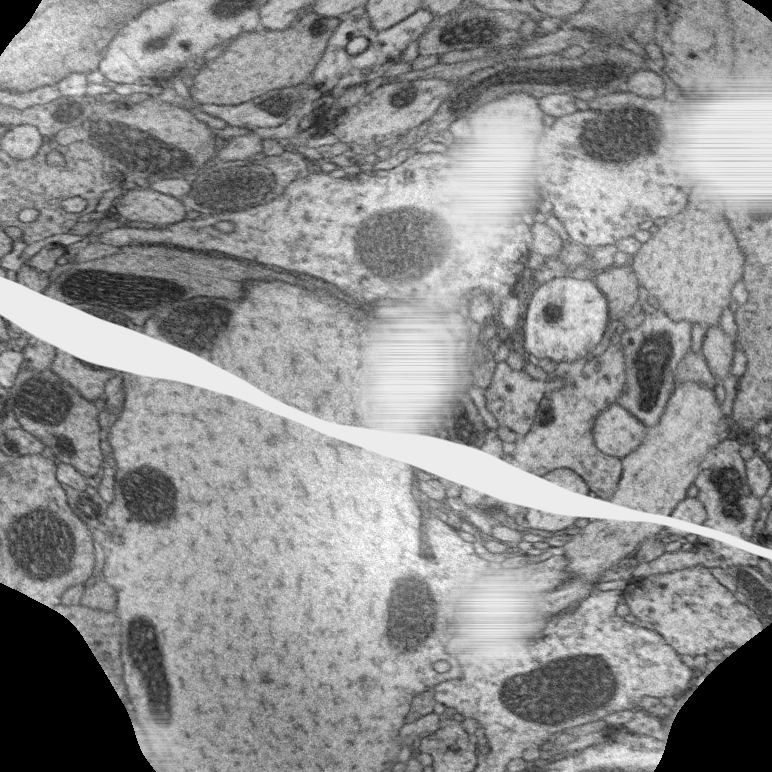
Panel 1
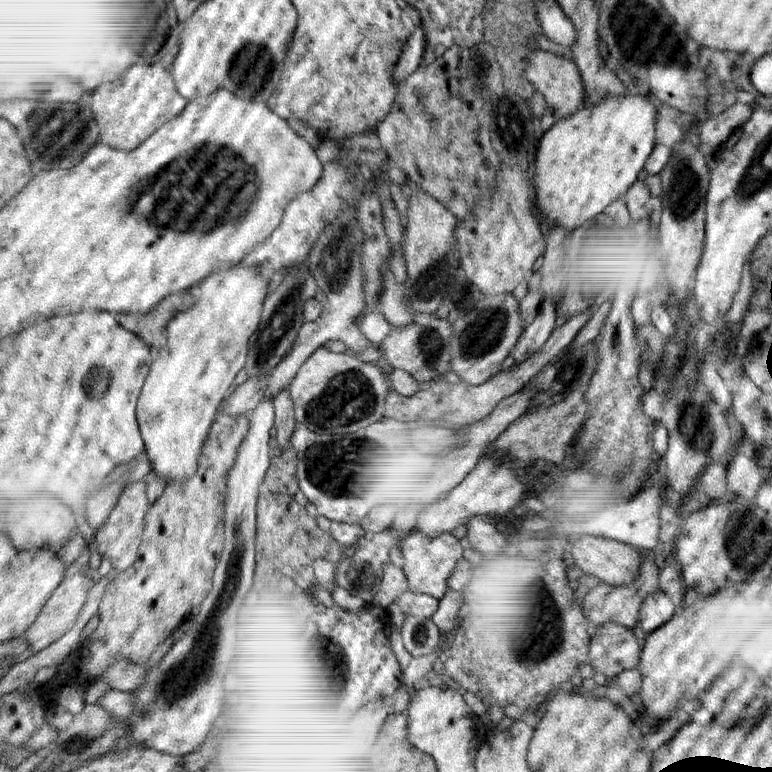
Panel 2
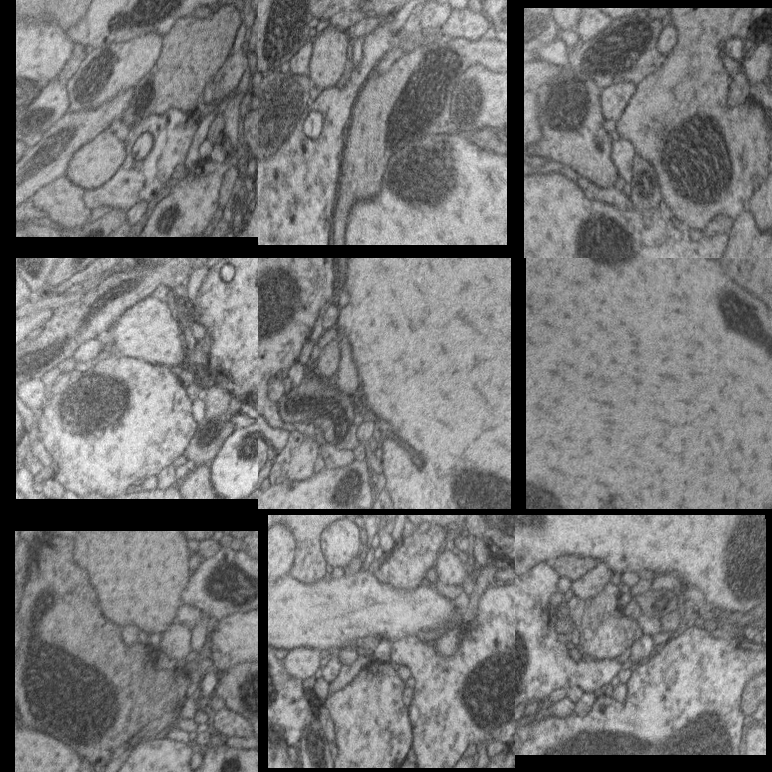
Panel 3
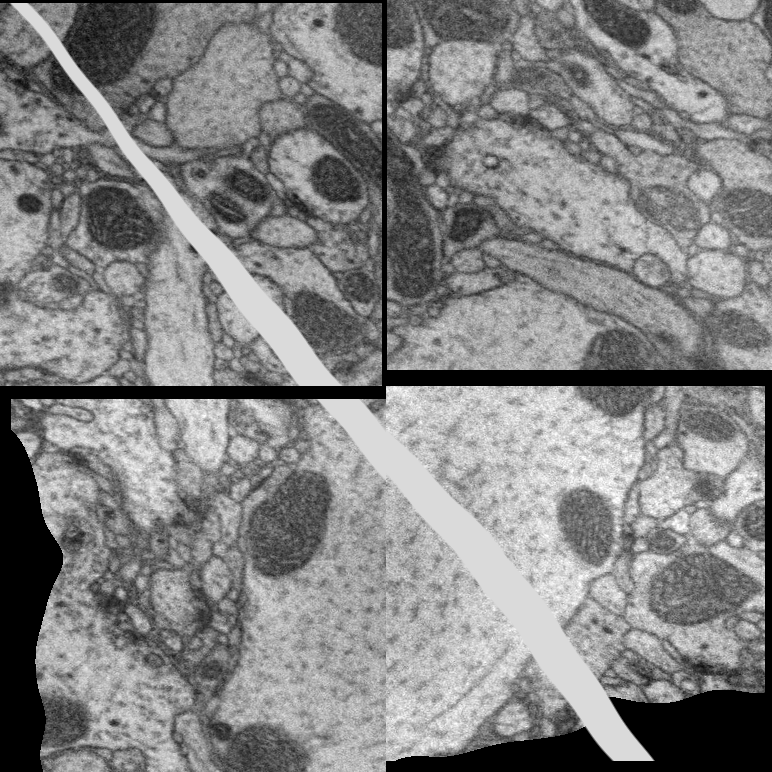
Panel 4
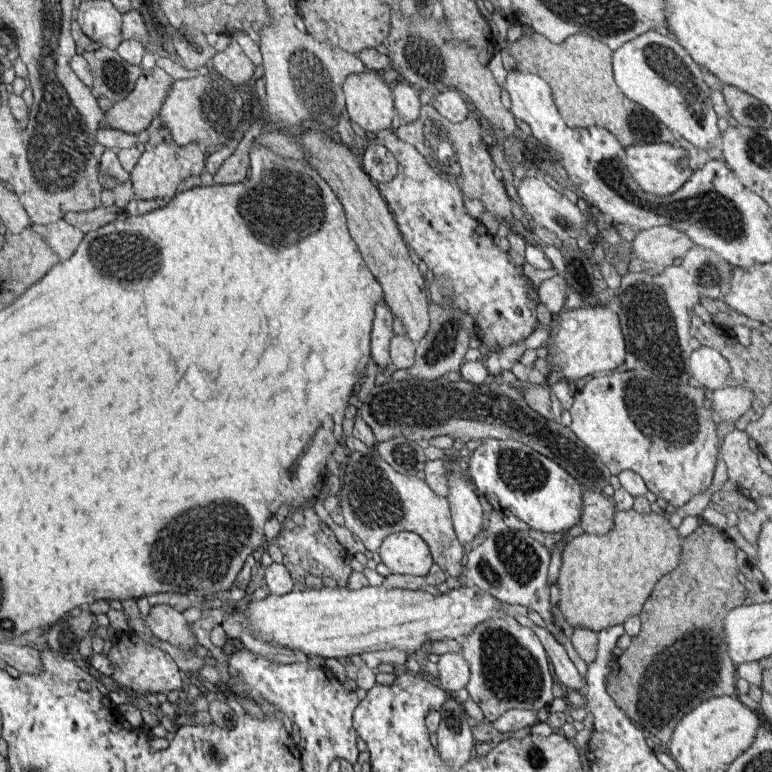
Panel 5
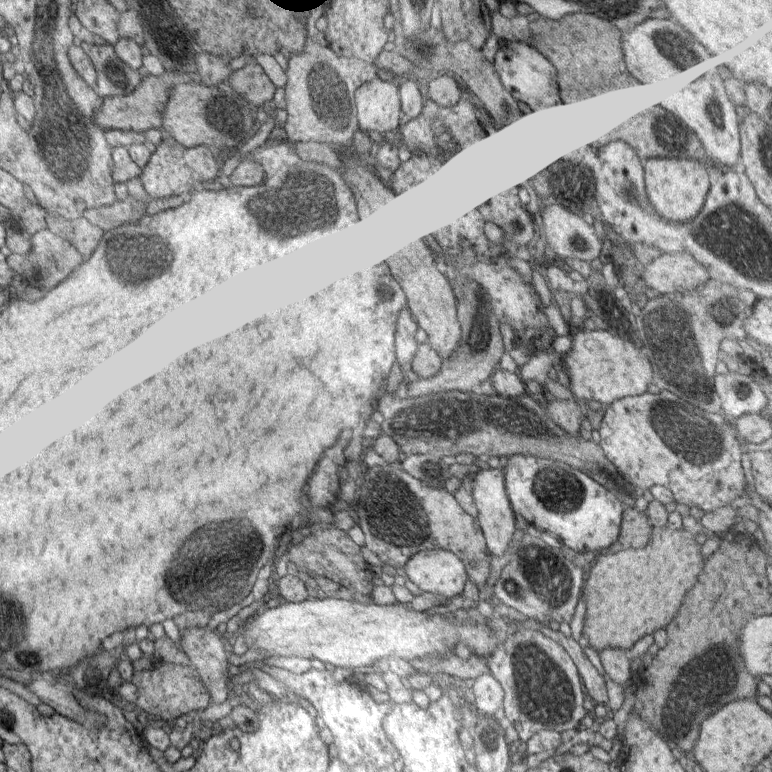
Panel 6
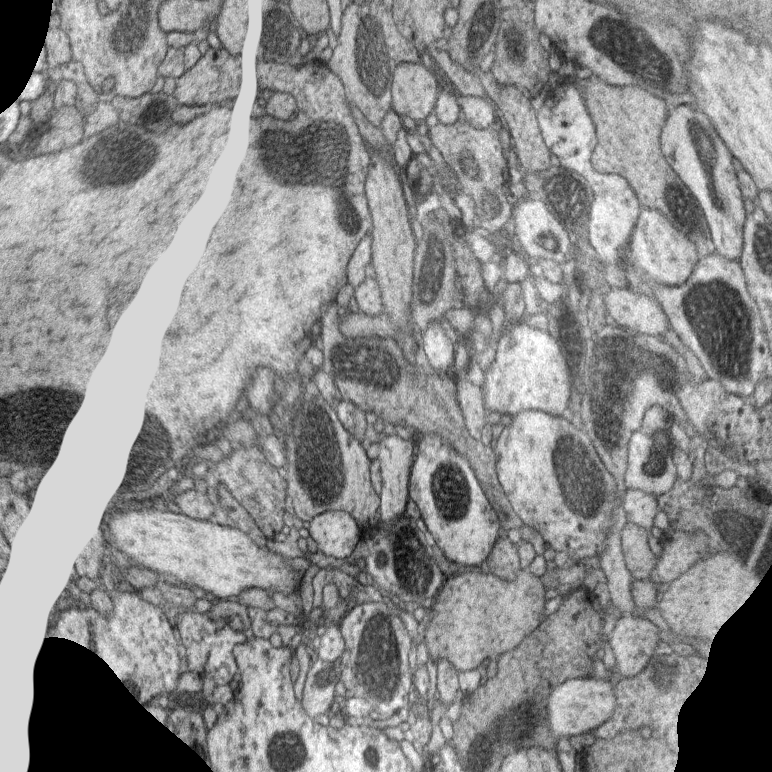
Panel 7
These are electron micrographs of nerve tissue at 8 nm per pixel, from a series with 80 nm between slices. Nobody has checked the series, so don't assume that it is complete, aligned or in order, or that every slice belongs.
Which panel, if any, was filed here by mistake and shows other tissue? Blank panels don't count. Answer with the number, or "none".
2

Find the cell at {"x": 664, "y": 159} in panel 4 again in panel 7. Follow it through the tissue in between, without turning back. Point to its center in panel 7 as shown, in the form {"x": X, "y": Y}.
{"x": 473, "y": 153}

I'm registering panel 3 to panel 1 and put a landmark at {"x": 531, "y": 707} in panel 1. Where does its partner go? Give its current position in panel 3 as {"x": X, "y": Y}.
{"x": 517, "y": 667}

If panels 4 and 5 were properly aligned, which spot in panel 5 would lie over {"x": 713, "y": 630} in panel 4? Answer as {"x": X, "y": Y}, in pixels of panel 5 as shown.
{"x": 18, "y": 136}

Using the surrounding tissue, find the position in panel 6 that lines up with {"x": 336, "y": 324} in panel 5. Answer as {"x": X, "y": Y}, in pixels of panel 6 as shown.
{"x": 361, "y": 340}

